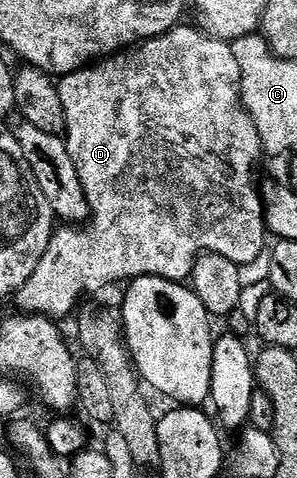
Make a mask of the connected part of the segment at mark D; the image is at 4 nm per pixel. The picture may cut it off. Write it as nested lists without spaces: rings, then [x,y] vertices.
[[[177,27],[168,33],[163,33],[157,37],[151,37],[149,41],[142,41],[139,45],[131,46],[127,49],[120,50],[119,53],[112,54],[111,57],[106,57],[97,60],[95,63],[79,69],[76,73],[69,73],[68,76],[59,78],[58,88],[60,91],[60,98],[62,99],[62,107],[64,108],[64,128],[66,130],[66,142],[71,159],[74,161],[74,167],[77,168],[78,178],[81,179],[82,191],[85,192],[86,199],[89,201],[91,209],[90,224],[85,228],[85,233],[64,233],[61,235],[53,236],[50,247],[46,251],[46,255],[42,255],[42,263],[38,263],[38,267],[34,271],[34,275],[30,275],[30,279],[26,279],[26,283],[20,289],[18,300],[25,314],[35,315],[37,317],[51,317],[53,319],[61,319],[60,317],[73,316],[74,306],[76,300],[79,299],[80,293],[84,293],[89,289],[90,292],[96,293],[103,287],[105,277],[108,281],[124,281],[135,279],[138,277],[161,277],[167,281],[179,281],[181,283],[187,282],[191,278],[192,270],[196,265],[197,258],[203,254],[216,254],[218,256],[225,256],[230,259],[234,264],[247,267],[252,265],[260,256],[265,256],[266,245],[264,249],[264,235],[266,236],[265,228],[265,202],[262,200],[261,190],[256,190],[256,185],[252,182],[252,172],[256,169],[256,164],[259,163],[260,157],[262,158],[262,150],[260,148],[260,136],[254,127],[254,123],[250,119],[250,115],[244,109],[244,100],[240,97],[240,68],[238,67],[238,59],[234,59],[232,54],[232,47],[229,42],[216,41],[214,38],[208,36],[206,33],[201,33],[199,28],[191,27],[192,29],[184,29],[185,27]]]

